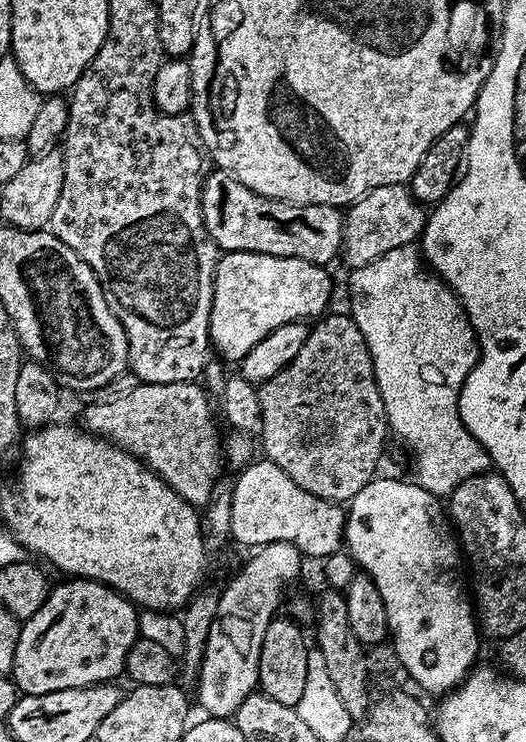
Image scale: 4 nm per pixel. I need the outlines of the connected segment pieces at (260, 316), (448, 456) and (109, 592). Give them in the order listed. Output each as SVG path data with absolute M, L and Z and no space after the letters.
M226 252L219 258L221 260L216 264L216 277L212 280L212 309L208 316L206 312L206 333L211 347L215 351L217 348L226 359L233 362L243 360L251 348L258 346L258 342L262 342L262 338L266 338L266 334L278 326L295 320L308 322L319 317L332 296L332 280L324 273L327 271L306 260L261 252Z
M408 246L395 248L366 266L351 269L352 277L348 280L348 292L352 295L350 315L358 330L362 330L362 338L366 338L366 346L370 350L387 427L391 431L393 428L400 435L401 442L412 451L412 460L416 463L415 483L433 492L436 497L444 498L462 481L493 467L486 450L466 430L456 406L462 386L476 364L478 341L463 306L451 288L427 271L420 272L421 257L412 250Z
M68 578L65 579L65 584L60 584L51 589L46 598L46 602L42 602L42 606L38 610L38 614L34 614L29 620L23 621L20 637L18 638L18 646L14 654L14 662L12 663L11 675L14 677L17 689L21 693L30 696L41 696L42 694L50 694L60 690L70 690L71 688L85 688L91 684L107 684L117 679L116 675L121 675L124 672L124 659L130 650L130 646L138 638L136 632L136 612L138 613L137 605L131 600L120 595L114 588L108 587L106 584L100 584L97 580L85 580L83 578Z

